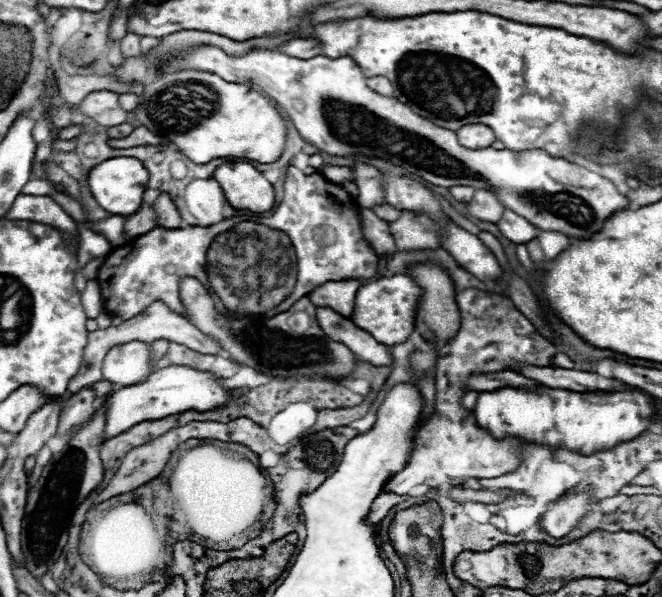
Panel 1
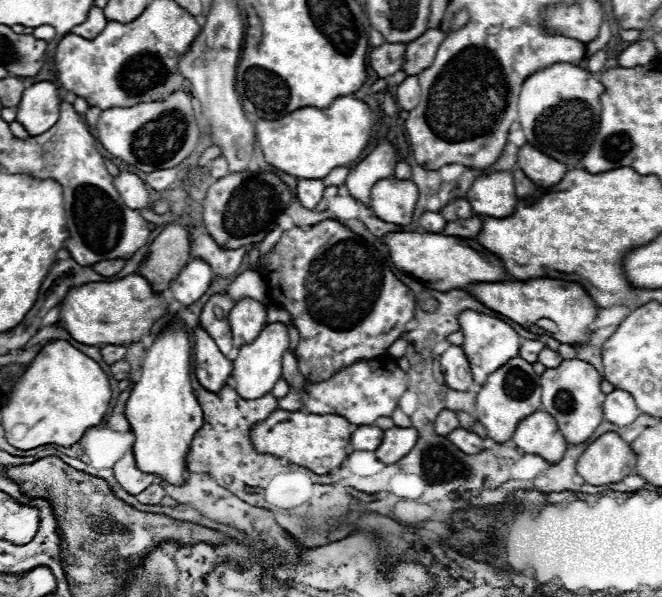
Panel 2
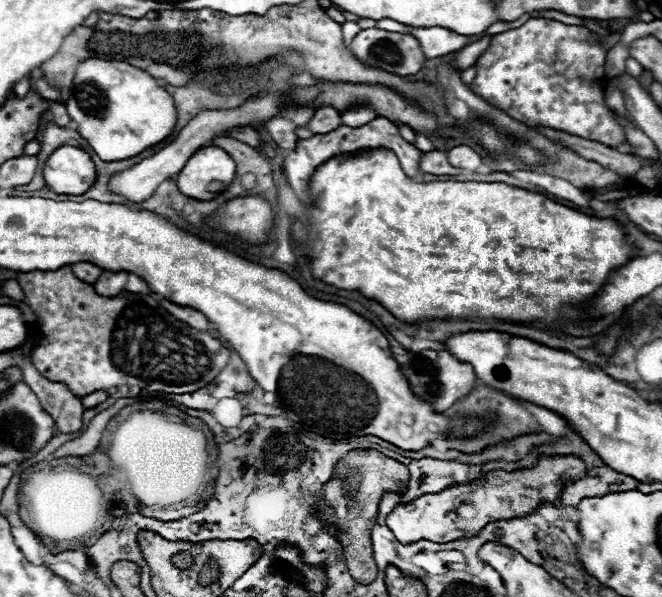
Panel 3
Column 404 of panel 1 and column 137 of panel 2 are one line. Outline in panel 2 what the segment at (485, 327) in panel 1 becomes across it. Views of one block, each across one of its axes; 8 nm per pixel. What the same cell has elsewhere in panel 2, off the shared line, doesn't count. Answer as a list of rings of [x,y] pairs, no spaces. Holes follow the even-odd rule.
[[[128,448],[124,458],[114,464],[114,476],[116,476],[118,484],[130,494],[140,494],[142,490],[146,490],[156,480],[154,474],[146,474],[142,470],[138,470],[132,448]]]

